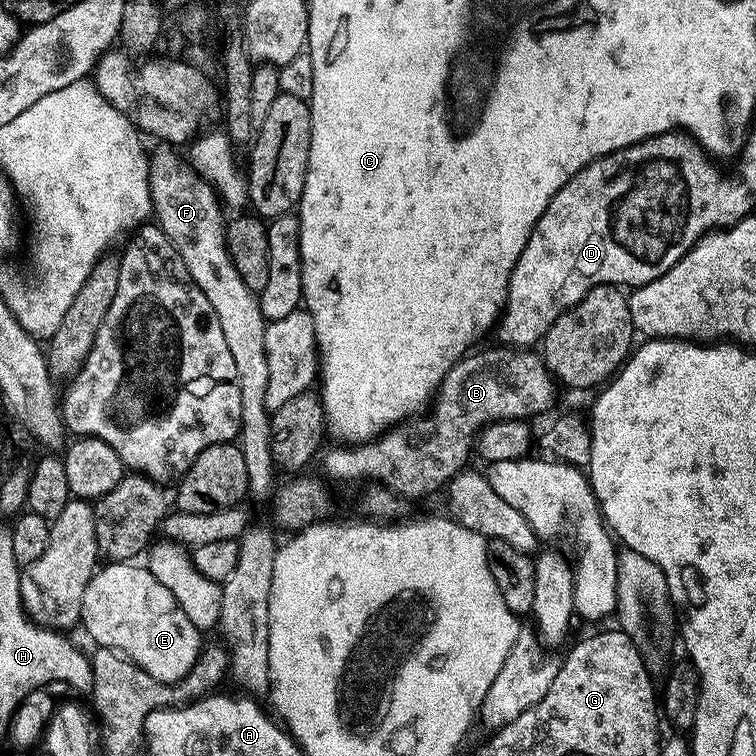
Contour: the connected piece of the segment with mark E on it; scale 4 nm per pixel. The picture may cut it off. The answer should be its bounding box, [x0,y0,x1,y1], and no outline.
[82,562,202,686]

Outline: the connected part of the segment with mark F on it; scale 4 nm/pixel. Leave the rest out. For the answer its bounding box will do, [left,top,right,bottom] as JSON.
[148,146,278,500]

